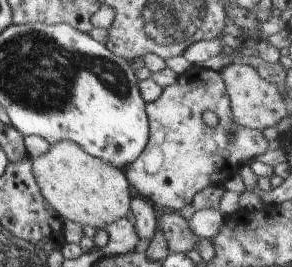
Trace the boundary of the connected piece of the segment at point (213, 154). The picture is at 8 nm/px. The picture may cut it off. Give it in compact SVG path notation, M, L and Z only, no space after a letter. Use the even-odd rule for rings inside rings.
M192 65L174 84L162 89L158 100L146 103L149 136L146 147L123 170L132 193L150 201L161 211L177 212L204 188L223 185L238 174L243 163L256 159L267 150L260 130L238 128L232 124L229 97L218 72ZM209 110L218 122L208 126L201 113Z

